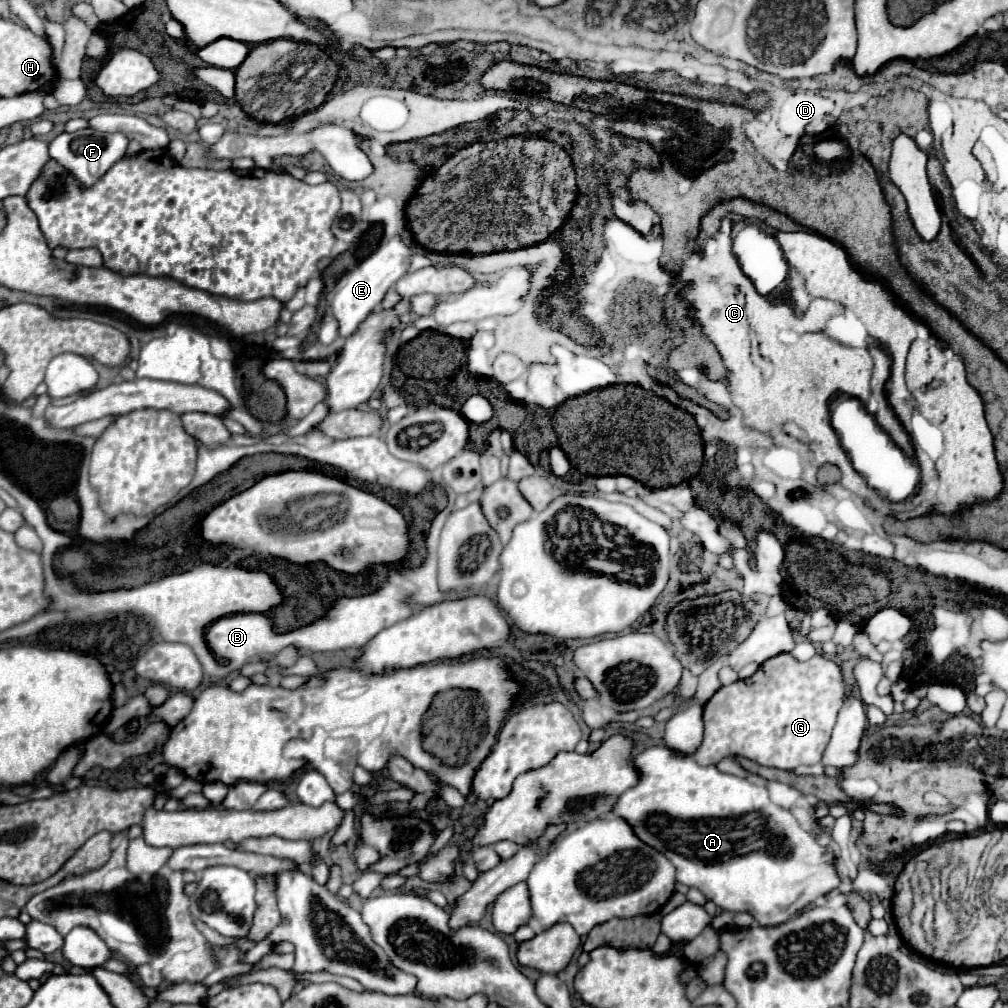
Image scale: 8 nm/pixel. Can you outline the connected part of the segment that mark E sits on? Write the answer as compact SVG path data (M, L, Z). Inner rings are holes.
M396 236L390 242L381 244L373 254L338 280L336 288L328 296L328 308L338 322L338 336L352 336L358 330L358 326L366 320L366 316L374 312L374 308L381 306L386 292L408 272L410 258L412 250Z

